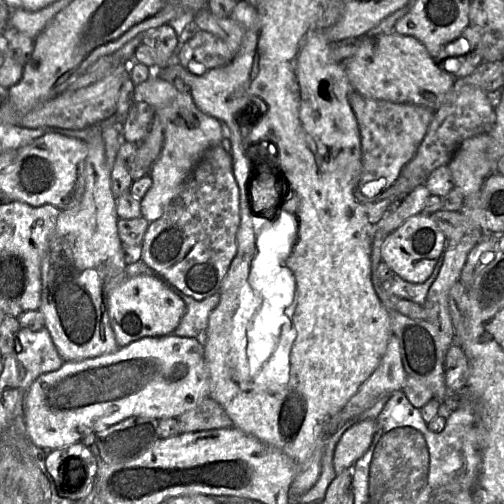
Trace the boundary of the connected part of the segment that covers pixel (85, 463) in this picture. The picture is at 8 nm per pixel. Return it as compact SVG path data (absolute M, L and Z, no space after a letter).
M81 442L49 450L45 460L59 496L73 501L90 494L99 464L90 448Z

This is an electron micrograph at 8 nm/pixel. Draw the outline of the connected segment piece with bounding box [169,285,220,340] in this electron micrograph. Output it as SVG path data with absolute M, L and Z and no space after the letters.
M169 285L169 289L178 294L186 305L186 313L172 334L178 337L194 337L203 340L209 316L220 302L220 294L215 293L206 299L195 300L176 287Z

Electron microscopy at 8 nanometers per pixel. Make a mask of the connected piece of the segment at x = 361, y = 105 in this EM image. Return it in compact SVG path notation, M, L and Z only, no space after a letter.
M354 89L349 92L348 101L360 133L361 173L355 197L365 203L380 195L397 180L422 143L434 111L419 105L371 99Z

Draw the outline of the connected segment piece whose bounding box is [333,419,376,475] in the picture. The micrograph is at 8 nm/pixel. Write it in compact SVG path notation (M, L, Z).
M364 420L355 423L347 429L338 443L333 457L336 474L353 468L371 446L376 432L375 420Z

